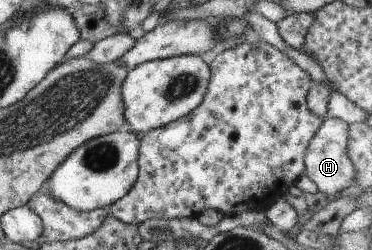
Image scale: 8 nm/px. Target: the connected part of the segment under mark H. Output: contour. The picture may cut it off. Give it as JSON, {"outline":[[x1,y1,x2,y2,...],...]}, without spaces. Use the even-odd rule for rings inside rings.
{"outline":[[324,117,320,127,304,150,304,175,316,185,317,190,326,195,355,190,356,171,346,149,348,124,340,118]]}

